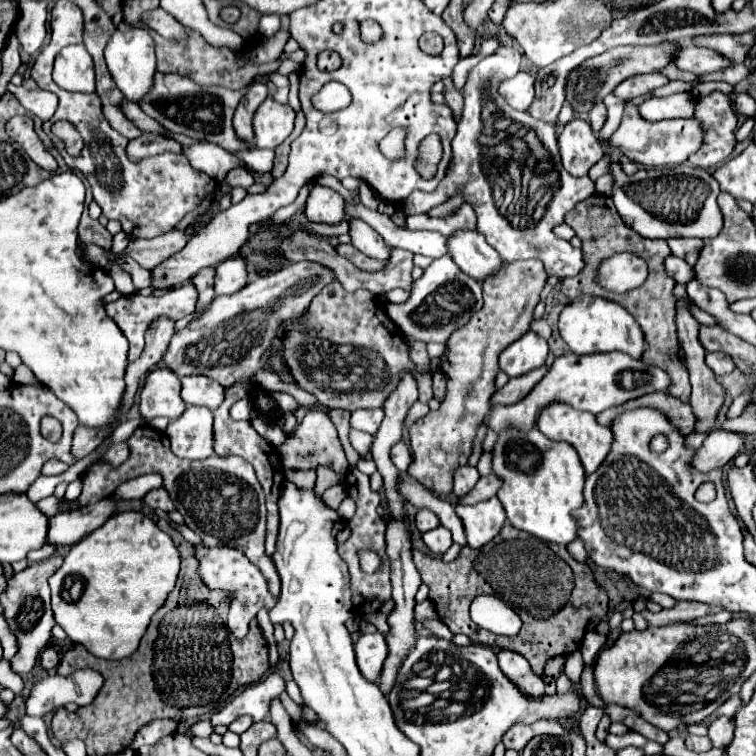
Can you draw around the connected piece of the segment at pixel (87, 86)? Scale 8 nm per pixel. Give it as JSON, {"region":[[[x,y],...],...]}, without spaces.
{"region":[[[82,43],[64,47],[54,61],[52,77],[66,91],[94,93],[94,63]]]}

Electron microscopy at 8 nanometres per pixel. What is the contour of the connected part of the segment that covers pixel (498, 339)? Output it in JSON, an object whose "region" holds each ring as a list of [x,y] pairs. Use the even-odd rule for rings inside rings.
{"region":[[[540,259],[506,263],[502,269],[502,277],[494,277],[494,281],[486,281],[486,285],[482,285],[484,307],[472,317],[470,325],[458,329],[458,333],[454,333],[454,337],[450,337],[450,341],[446,343],[446,363],[442,363],[442,371],[448,375],[446,399],[442,401],[438,411],[430,411],[408,429],[414,455],[408,473],[424,487],[442,495],[452,493],[454,469],[466,465],[476,427],[482,423],[484,415],[490,409],[488,401],[490,395],[496,391],[494,377],[498,373],[498,355],[512,341],[520,339],[528,331],[534,307],[540,301],[546,279],[548,273]],[[432,449],[440,449],[446,453],[446,461],[440,467],[430,459]]]}

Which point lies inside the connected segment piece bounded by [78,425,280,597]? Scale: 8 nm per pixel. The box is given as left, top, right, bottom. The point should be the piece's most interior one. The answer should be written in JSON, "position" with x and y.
{"position":[220,498]}

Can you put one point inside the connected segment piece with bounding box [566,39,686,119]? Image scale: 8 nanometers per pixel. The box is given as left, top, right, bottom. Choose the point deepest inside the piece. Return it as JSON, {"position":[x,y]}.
{"position":[593,80]}

